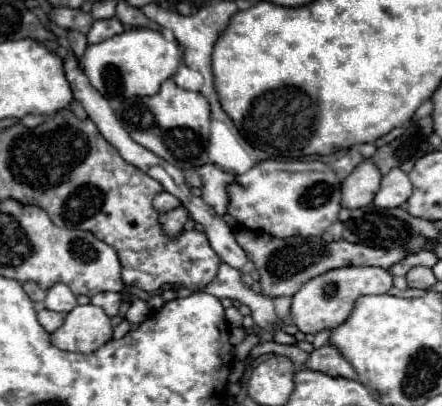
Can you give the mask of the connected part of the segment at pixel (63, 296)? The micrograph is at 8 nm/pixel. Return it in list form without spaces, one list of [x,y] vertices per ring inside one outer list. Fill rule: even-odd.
[[[59,282],[47,290],[47,298],[43,300],[43,306],[55,312],[71,312],[77,306],[77,300],[73,292],[65,284]]]

